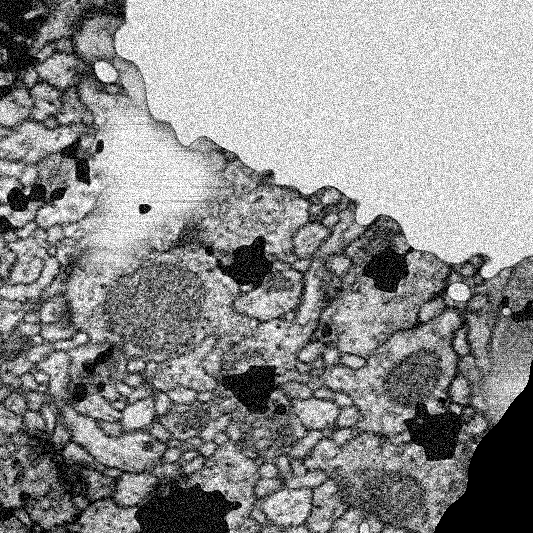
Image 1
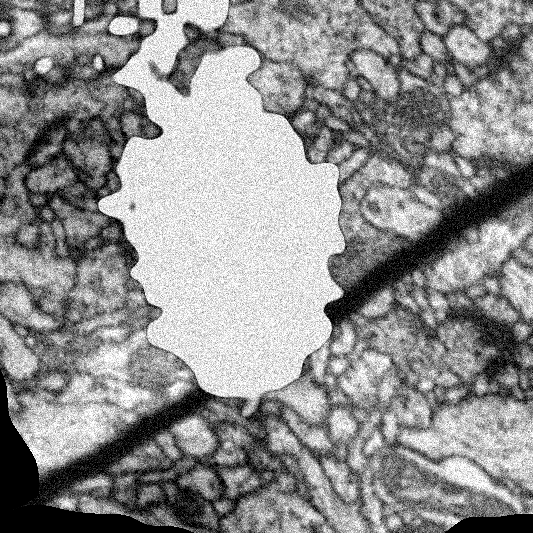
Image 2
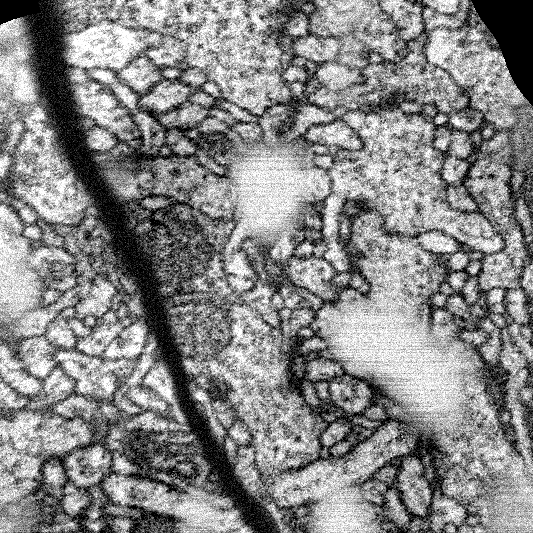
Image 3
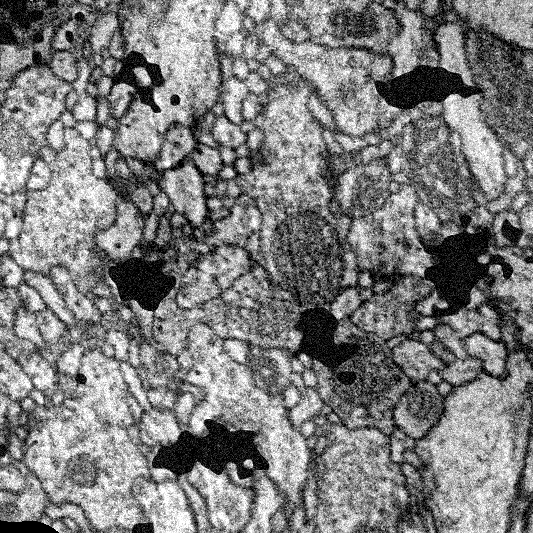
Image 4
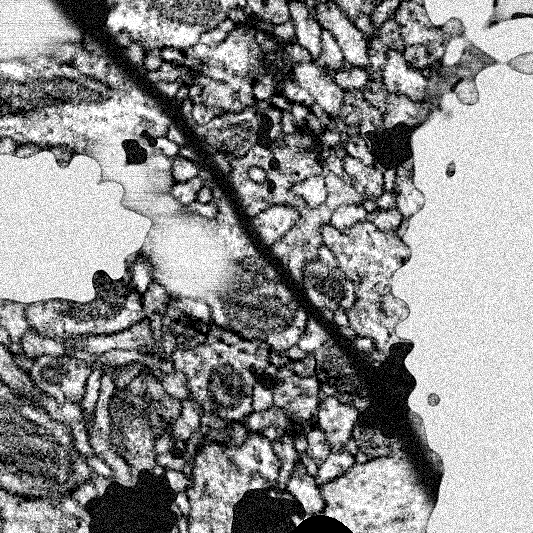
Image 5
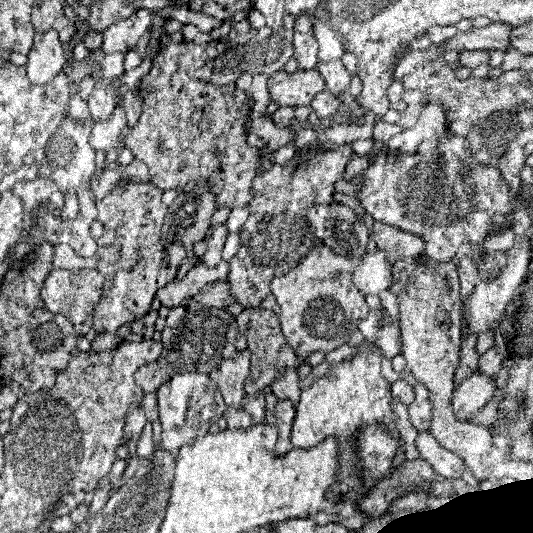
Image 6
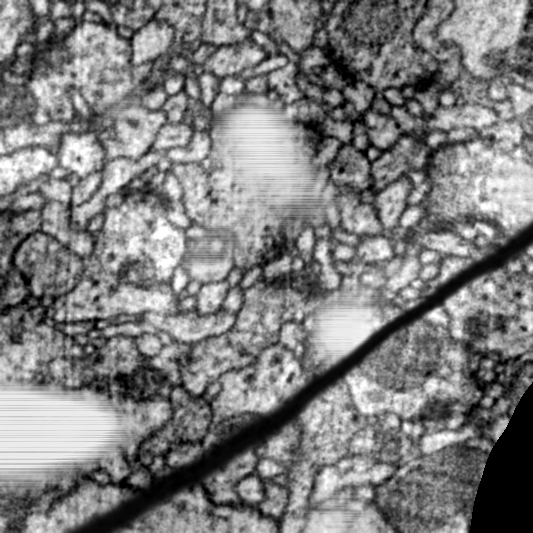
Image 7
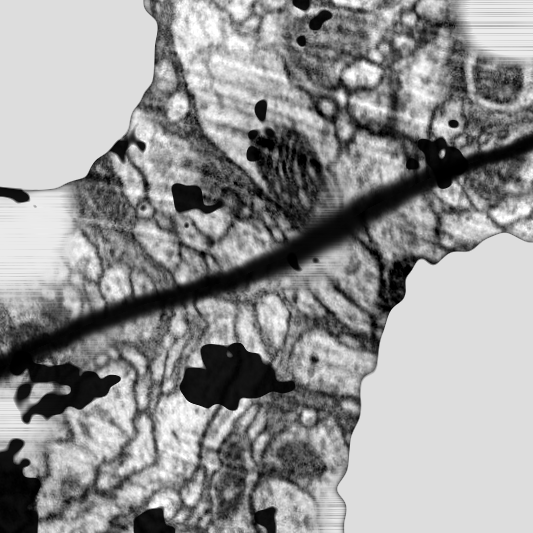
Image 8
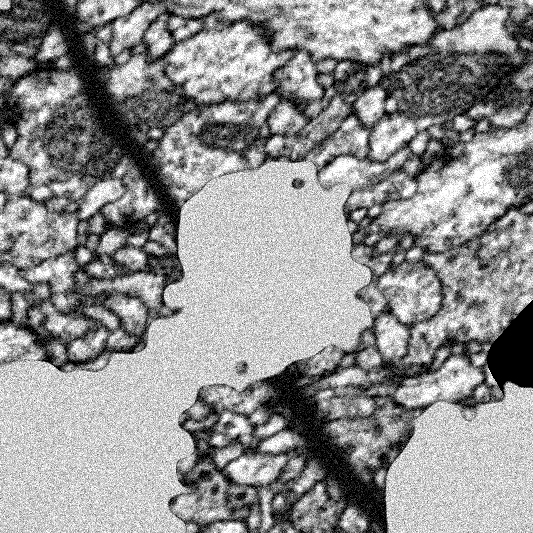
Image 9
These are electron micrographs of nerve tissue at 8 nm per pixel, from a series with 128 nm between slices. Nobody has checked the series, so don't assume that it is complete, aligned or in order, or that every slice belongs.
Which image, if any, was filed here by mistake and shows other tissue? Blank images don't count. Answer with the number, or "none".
8

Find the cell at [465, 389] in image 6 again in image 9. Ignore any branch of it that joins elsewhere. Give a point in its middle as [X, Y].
[107, 1]

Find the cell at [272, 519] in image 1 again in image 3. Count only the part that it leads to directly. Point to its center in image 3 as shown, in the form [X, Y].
[314, 49]

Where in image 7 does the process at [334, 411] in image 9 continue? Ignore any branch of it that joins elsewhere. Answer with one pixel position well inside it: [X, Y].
[80, 155]

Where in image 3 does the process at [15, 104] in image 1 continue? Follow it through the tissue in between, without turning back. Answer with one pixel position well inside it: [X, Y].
[54, 477]

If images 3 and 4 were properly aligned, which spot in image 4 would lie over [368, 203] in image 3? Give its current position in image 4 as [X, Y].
[100, 231]

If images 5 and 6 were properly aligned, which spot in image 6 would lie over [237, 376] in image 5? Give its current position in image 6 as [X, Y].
[312, 310]

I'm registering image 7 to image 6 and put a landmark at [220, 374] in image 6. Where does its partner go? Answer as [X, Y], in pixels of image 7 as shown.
[132, 421]

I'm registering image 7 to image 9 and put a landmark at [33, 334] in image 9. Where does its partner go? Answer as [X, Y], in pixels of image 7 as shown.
[462, 199]

